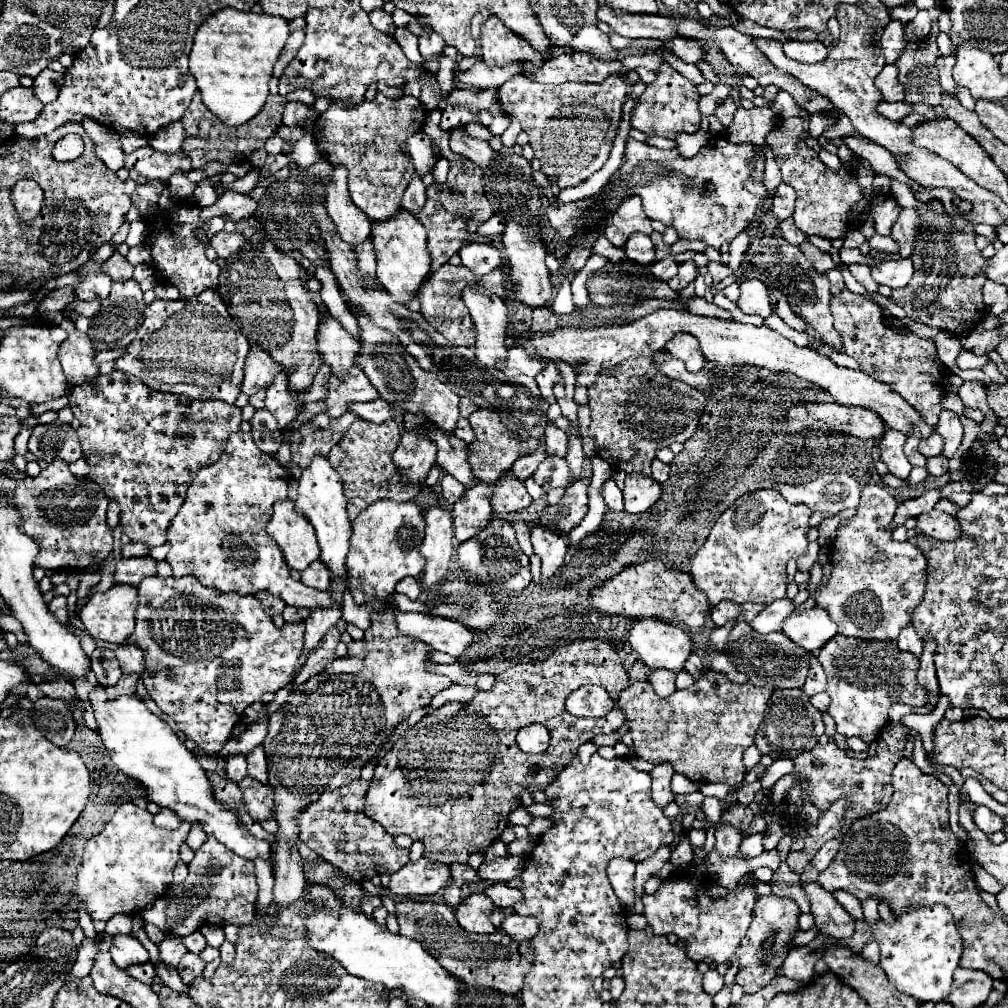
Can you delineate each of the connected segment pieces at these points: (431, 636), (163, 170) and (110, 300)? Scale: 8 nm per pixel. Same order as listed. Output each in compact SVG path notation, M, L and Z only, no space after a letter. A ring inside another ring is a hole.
M395 611L395 623L403 635L417 637L429 647L453 657L459 657L463 649L473 641L471 631L465 625L429 613Z
M141 147L125 155L125 169L133 171L133 175L141 175L147 179L165 179L175 171L191 171L189 157L177 157L177 155L165 155L155 151L153 147Z
M129 279L125 282L113 282L109 297L101 303L99 313L91 319L87 335L93 339L95 349L121 349L127 347L135 335L139 325L143 323L143 311L145 311L145 301L143 301L143 291L135 279Z

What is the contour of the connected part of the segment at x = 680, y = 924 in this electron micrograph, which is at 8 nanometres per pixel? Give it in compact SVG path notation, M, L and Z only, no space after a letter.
M693 875L665 879L653 895L643 895L643 915L655 935L673 933L679 937L679 941L685 941L687 955L697 963L703 959L725 963L735 955L749 929L757 895L753 891L753 885L745 885L737 893L729 891L725 899L715 901L707 891L707 883L709 881L705 877L699 881Z

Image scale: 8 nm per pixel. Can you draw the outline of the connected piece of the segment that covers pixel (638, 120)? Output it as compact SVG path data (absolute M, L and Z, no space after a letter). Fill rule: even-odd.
M663 63L659 67L657 79L649 83L645 93L637 99L631 125L649 137L659 135L659 137L675 139L679 133L693 133L699 129L699 123L701 123L701 113L697 107L699 97L701 95L697 93L695 85L689 79L685 79L681 73L677 73L675 69L667 67L667 63Z

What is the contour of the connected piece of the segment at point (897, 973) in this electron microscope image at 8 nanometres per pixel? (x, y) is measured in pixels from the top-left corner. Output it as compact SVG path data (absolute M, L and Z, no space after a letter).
M943 905L933 907L911 907L907 913L895 919L895 925L869 925L867 921L855 923L855 935L851 939L839 939L839 945L861 953L869 937L875 937L881 947L881 967L889 981L905 995L923 1001L945 1001L951 993L953 971L959 967L963 953L963 941L955 927L951 911Z

